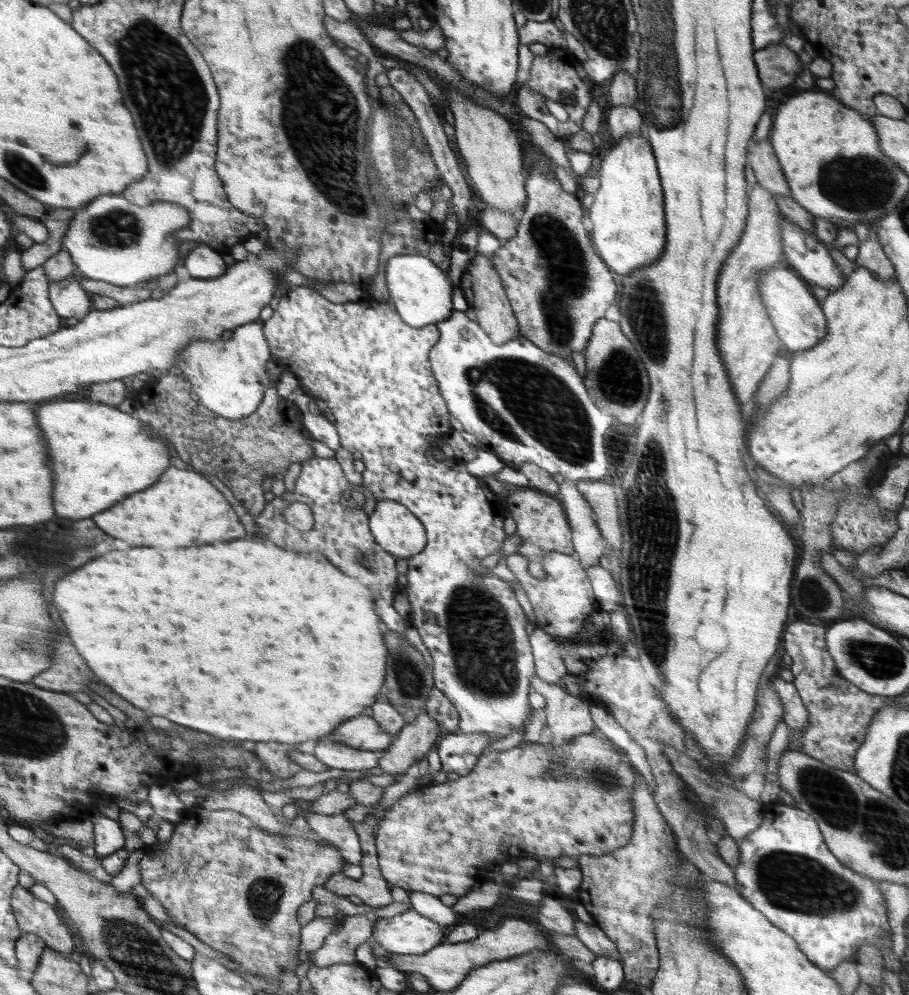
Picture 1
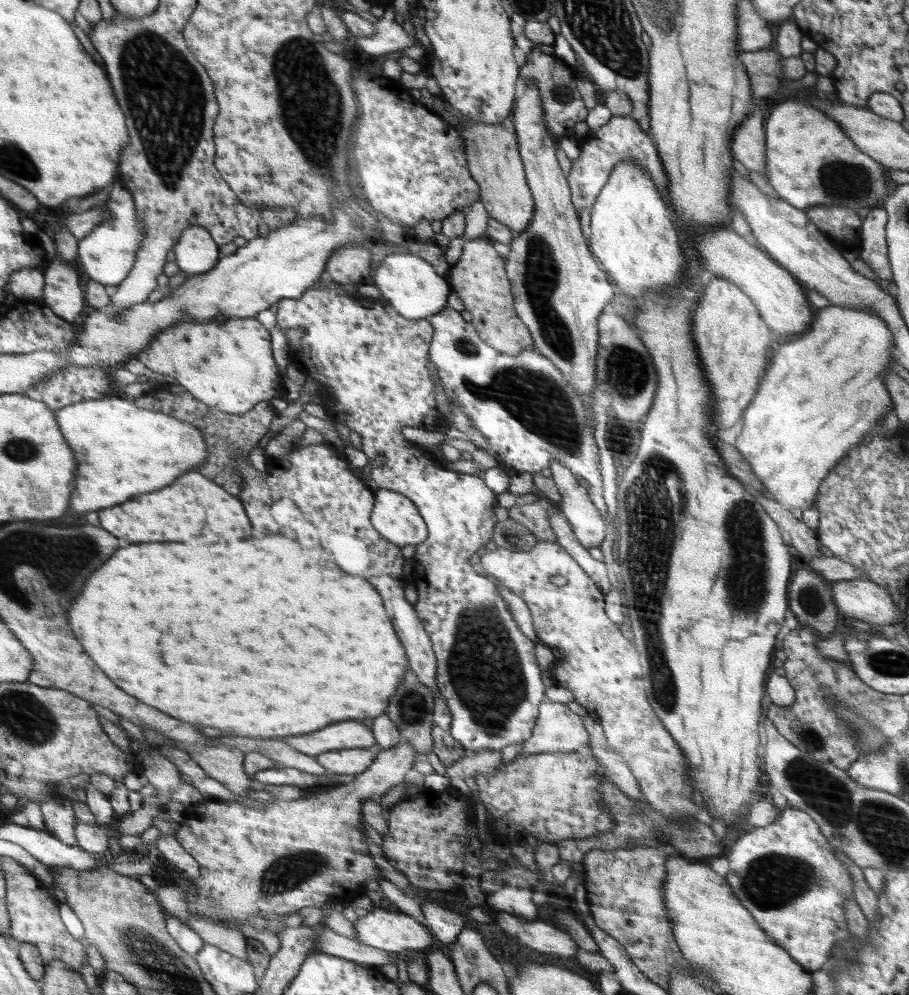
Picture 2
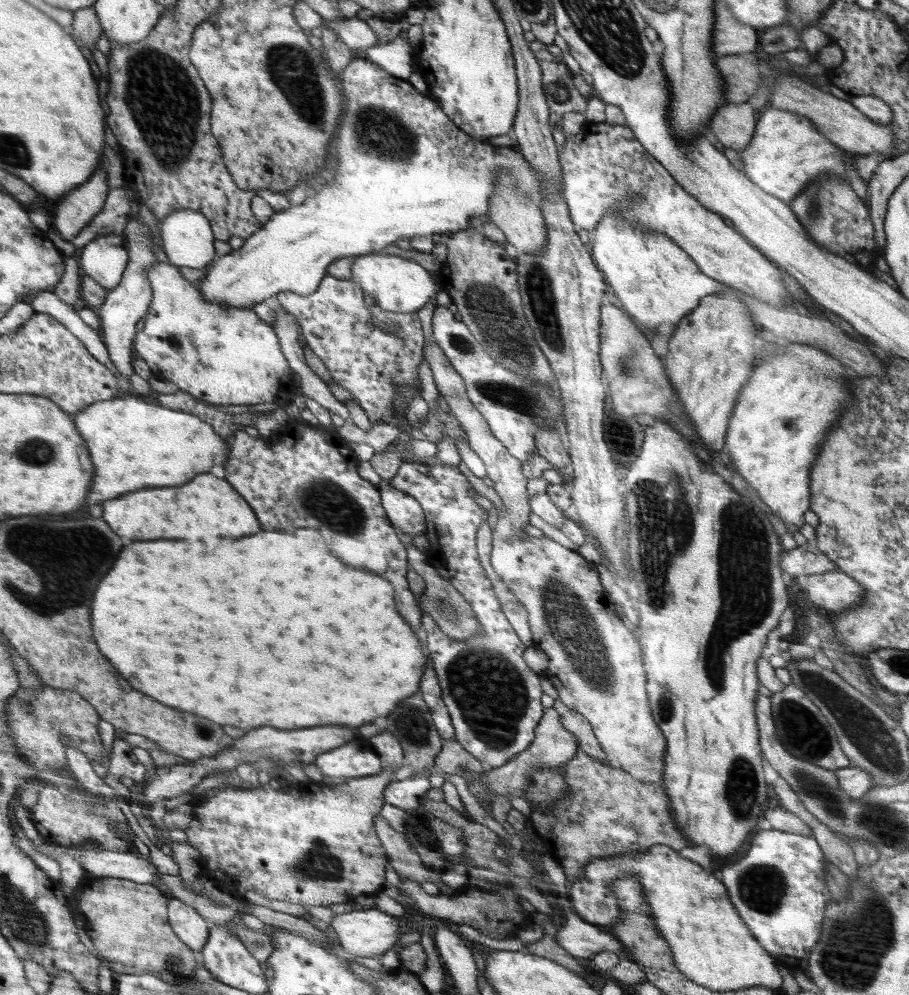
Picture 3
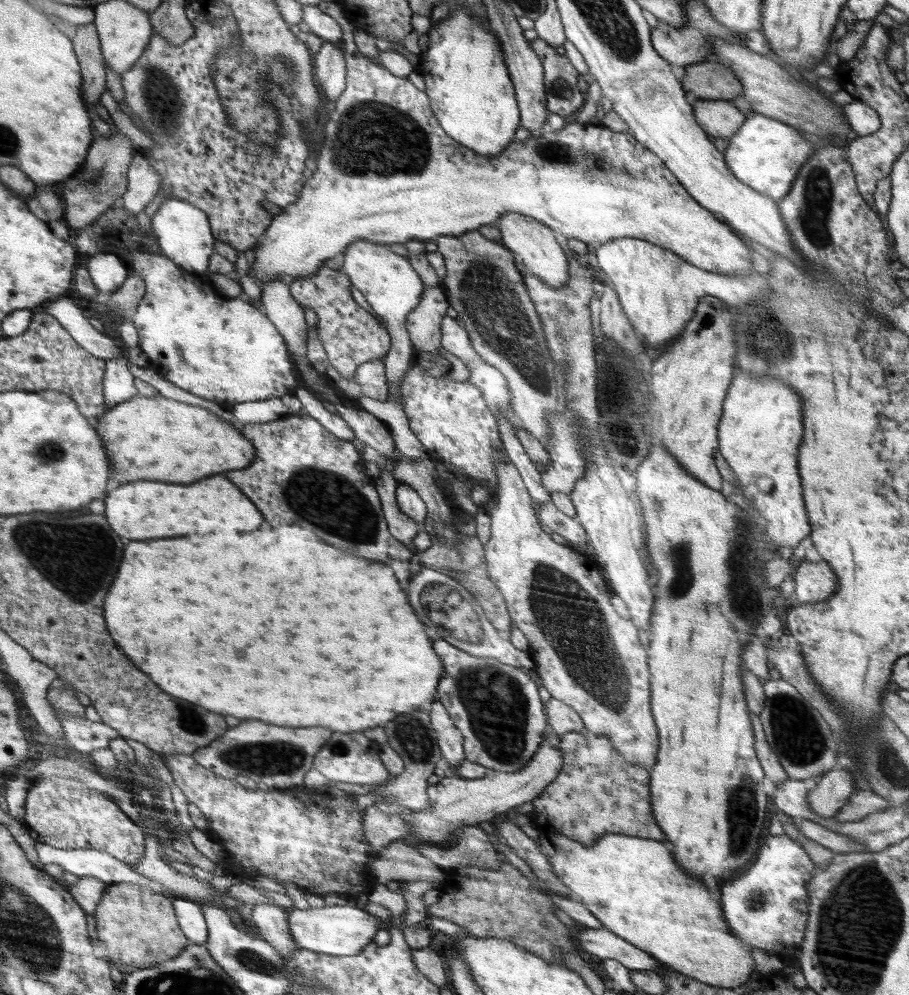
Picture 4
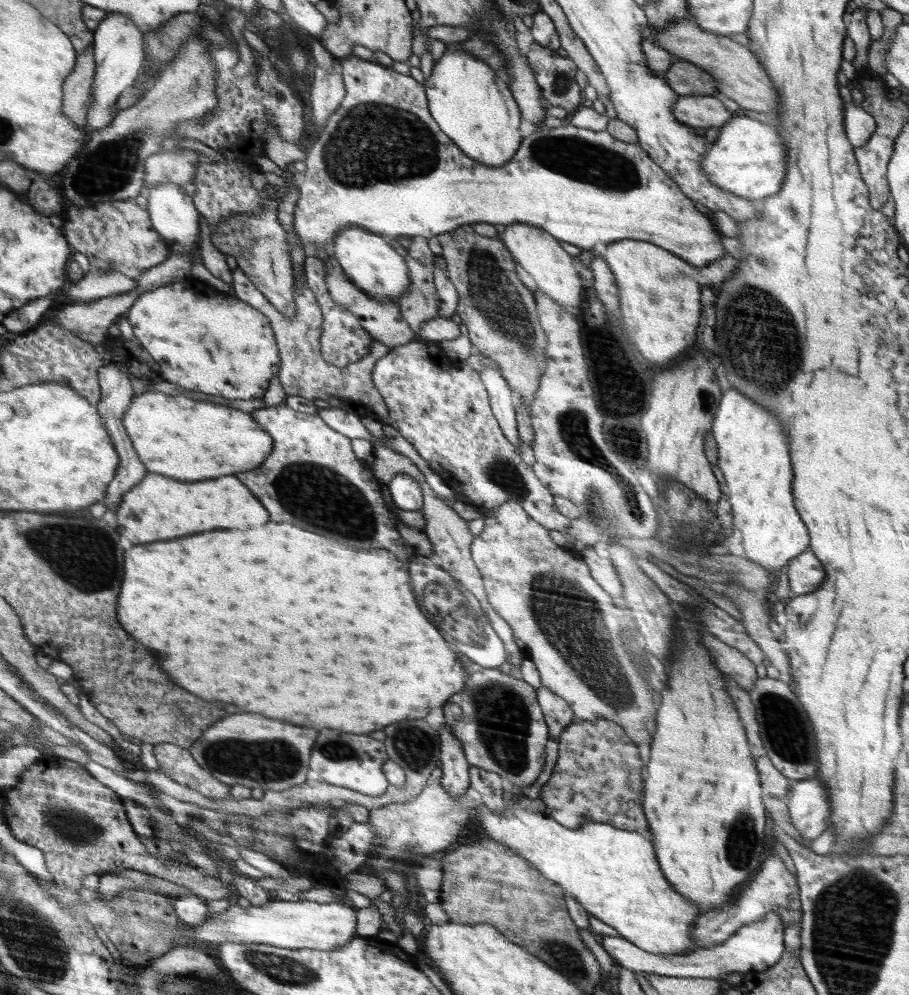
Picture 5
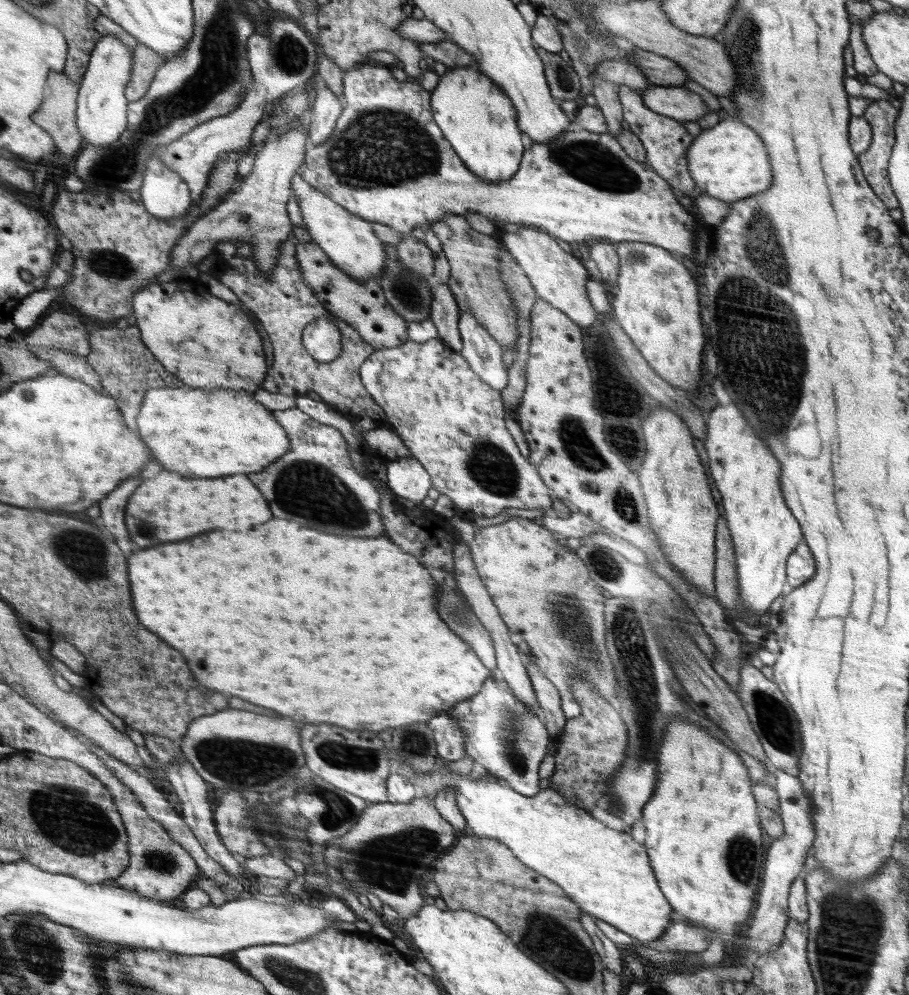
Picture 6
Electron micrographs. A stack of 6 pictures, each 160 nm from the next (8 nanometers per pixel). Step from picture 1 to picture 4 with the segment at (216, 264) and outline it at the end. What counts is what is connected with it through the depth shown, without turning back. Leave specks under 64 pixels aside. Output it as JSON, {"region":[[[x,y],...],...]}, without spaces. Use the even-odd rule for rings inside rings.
{"region":[[[170,198],[161,204],[151,219],[152,230],[156,234],[161,254],[186,271],[205,274],[217,243],[212,234],[208,214],[203,209],[195,208],[189,201]]]}

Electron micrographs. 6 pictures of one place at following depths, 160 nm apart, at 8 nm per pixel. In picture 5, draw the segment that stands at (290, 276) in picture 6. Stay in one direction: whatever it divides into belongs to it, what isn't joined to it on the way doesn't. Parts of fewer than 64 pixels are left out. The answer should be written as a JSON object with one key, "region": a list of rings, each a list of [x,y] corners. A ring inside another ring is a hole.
{"region":[[[237,268],[233,270],[233,286],[232,291],[234,295],[240,299],[245,300],[246,304],[253,305],[260,312],[265,313],[266,318],[270,321],[273,327],[273,332],[276,334],[277,346],[281,355],[281,370],[278,373],[278,378],[284,392],[287,396],[302,396],[308,400],[316,400],[322,398],[330,404],[332,407],[336,407],[345,410],[347,413],[354,413],[361,417],[372,417],[378,419],[382,424],[390,424],[389,408],[386,406],[384,397],[378,392],[378,389],[372,382],[372,371],[377,360],[387,355],[387,352],[391,349],[381,342],[374,341],[370,345],[369,353],[360,360],[346,365],[344,368],[336,367],[327,362],[321,353],[321,334],[324,330],[324,313],[321,311],[320,304],[316,299],[315,293],[308,287],[306,283],[307,274],[304,272],[300,276],[294,276],[297,278],[293,284],[293,293],[297,305],[297,313],[294,316],[285,316],[284,313],[278,311],[278,308],[268,300],[268,298],[258,289],[252,281],[245,276],[244,272]]]}

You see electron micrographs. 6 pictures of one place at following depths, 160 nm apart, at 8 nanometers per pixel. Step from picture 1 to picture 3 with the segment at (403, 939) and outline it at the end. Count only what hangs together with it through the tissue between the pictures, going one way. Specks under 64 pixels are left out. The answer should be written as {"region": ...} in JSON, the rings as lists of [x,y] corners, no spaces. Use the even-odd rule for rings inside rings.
{"region":[[[378,908],[353,910],[346,914],[338,914],[332,919],[329,930],[336,934],[336,942],[338,942],[338,944],[334,944],[336,952],[343,948],[346,952],[368,958],[376,958],[394,948],[394,944],[401,935],[401,926],[396,922],[394,916],[382,912]]]}

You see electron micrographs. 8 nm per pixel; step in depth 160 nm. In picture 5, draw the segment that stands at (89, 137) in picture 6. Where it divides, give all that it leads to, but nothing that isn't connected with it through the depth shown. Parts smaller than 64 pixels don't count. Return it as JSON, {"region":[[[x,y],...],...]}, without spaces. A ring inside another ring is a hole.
{"region":[[[107,12],[96,27],[94,54],[96,74],[91,92],[91,103],[87,112],[87,127],[94,131],[104,130],[118,115],[116,104],[120,96],[132,87],[146,66],[144,33],[137,24],[122,14]]]}

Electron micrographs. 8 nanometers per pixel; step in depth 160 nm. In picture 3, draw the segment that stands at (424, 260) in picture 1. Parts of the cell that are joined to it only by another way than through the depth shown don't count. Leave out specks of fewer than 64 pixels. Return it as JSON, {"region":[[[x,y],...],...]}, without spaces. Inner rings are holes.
{"region":[[[362,254],[355,257],[352,267],[353,279],[358,280],[366,294],[375,298],[375,304],[391,313],[417,312],[435,298],[442,290],[431,274],[418,264],[404,256],[386,256],[386,254]]]}

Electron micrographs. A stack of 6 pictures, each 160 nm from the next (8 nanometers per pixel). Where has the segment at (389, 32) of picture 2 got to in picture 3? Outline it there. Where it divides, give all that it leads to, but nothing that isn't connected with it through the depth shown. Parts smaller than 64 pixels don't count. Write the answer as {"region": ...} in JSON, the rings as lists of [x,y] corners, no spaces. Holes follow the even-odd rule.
{"region":[[[357,17],[346,18],[344,21],[322,20],[322,27],[328,27],[337,32],[342,42],[351,49],[360,48],[360,50],[366,50],[377,45],[377,34],[366,21],[359,20]]]}

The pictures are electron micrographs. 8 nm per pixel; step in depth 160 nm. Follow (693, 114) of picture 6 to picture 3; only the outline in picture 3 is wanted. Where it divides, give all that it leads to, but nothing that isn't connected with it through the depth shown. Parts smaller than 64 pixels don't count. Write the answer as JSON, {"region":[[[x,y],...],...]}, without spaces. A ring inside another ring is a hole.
{"region":[[[724,103],[707,124],[725,148],[742,152],[753,139],[759,112],[750,103]]]}

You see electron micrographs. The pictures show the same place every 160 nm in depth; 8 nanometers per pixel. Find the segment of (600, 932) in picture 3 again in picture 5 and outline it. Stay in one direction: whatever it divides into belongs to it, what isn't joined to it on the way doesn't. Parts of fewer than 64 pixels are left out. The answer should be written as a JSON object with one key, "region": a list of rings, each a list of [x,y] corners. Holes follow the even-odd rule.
{"region":[[[775,910],[765,914],[759,922],[747,924],[726,940],[725,943],[713,947],[696,947],[684,954],[654,954],[638,948],[628,939],[618,935],[600,936],[600,944],[614,962],[633,972],[654,973],[662,976],[678,978],[717,978],[726,973],[763,971],[774,967],[780,961],[784,949],[784,928]]]}

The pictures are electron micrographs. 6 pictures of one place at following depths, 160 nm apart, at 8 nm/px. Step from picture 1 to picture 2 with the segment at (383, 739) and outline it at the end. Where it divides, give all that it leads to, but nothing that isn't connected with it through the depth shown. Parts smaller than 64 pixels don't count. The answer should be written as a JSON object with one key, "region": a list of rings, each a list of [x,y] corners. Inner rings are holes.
{"region":[[[350,720],[350,722],[338,722],[326,726],[306,736],[292,736],[292,738],[288,736],[284,738],[284,742],[292,744],[292,748],[296,748],[298,752],[317,758],[329,751],[375,747],[376,737],[372,728],[356,720]]]}

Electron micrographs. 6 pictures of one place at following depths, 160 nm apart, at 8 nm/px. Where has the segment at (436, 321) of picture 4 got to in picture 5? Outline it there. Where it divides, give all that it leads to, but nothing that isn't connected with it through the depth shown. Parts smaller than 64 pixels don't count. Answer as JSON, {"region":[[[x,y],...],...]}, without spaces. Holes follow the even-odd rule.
{"region":[[[408,255],[405,256],[405,263],[409,268],[410,284],[408,291],[396,302],[400,305],[402,317],[418,336],[419,328],[425,322],[439,317],[437,288],[433,281],[434,268],[427,268]]]}

